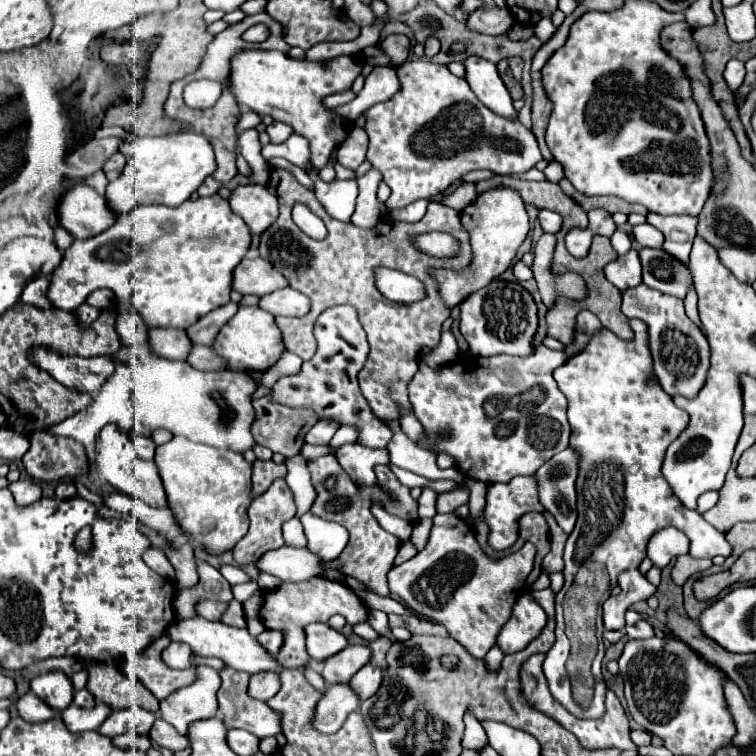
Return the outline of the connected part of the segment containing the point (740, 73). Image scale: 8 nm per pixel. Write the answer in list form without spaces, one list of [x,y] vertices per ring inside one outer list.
[[[729,61],[727,67],[725,67],[725,73],[723,73],[727,85],[735,91],[741,83],[743,83],[743,77],[745,77],[745,67],[741,61]]]

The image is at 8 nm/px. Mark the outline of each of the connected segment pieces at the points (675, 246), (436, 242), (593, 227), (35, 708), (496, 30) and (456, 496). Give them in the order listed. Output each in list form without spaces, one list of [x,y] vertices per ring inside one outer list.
[[[647,213],[647,223],[657,227],[665,235],[663,251],[675,255],[681,263],[689,263],[689,251],[697,237],[697,217],[691,215],[659,215]]]
[[[427,233],[427,235],[419,235],[419,239],[415,239],[415,245],[435,257],[447,257],[447,255],[455,255],[455,251],[459,249],[457,241],[447,235],[447,233]]]
[[[593,209],[593,211],[589,213],[588,229],[594,235],[605,235],[605,237],[613,235],[615,223],[613,223],[611,213],[607,213],[607,211],[603,211],[603,209]]]
[[[31,691],[25,693],[23,697],[19,697],[15,707],[17,707],[17,715],[27,723],[41,723],[55,715],[55,711],[51,707],[47,707],[45,703],[41,703],[41,699],[37,699]]]
[[[479,7],[467,17],[467,27],[473,31],[485,33],[485,35],[499,35],[507,29],[511,29],[515,23],[513,15],[509,9],[499,9],[499,7]]]
[[[463,485],[461,489],[457,489],[457,491],[438,494],[438,513],[453,513],[459,505],[463,505],[463,503],[467,503],[467,501],[469,501],[469,491],[467,491],[467,487],[465,487],[465,485]]]

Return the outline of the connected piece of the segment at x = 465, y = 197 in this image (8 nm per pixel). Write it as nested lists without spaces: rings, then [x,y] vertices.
[[[461,183],[453,193],[441,197],[439,203],[443,203],[445,207],[451,207],[455,211],[463,211],[463,207],[467,207],[469,203],[473,203],[475,197],[477,197],[475,185],[473,183]]]

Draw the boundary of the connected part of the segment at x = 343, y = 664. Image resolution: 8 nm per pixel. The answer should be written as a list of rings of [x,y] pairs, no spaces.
[[[347,645],[343,651],[323,661],[321,677],[327,683],[349,683],[349,679],[369,661],[371,651],[367,645]]]

